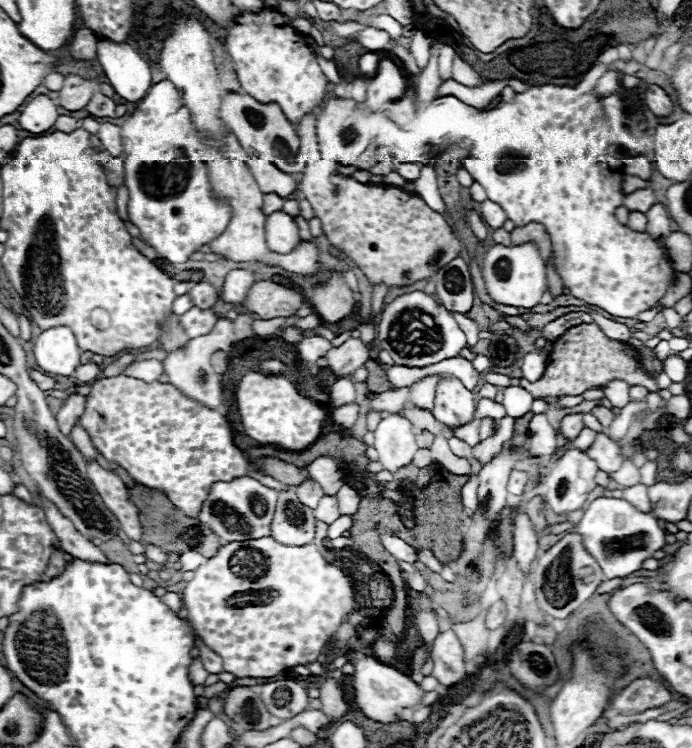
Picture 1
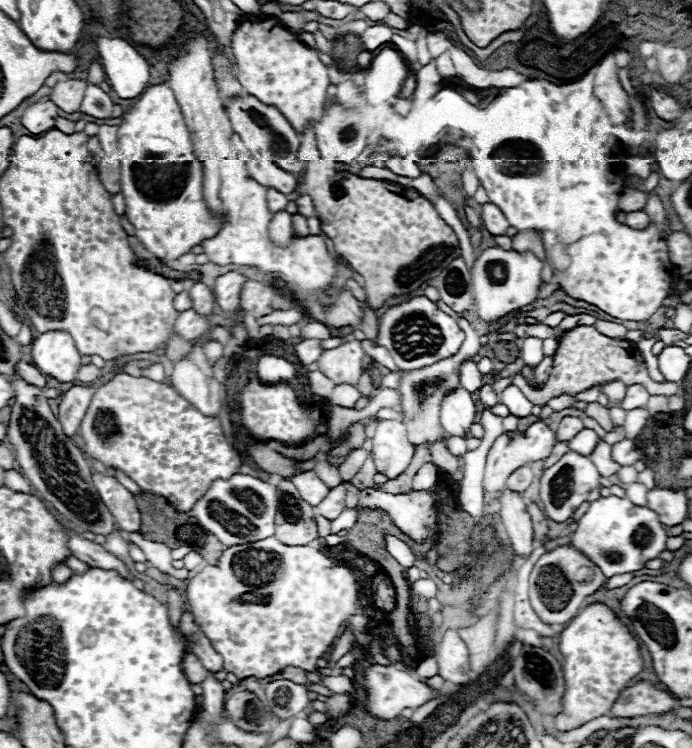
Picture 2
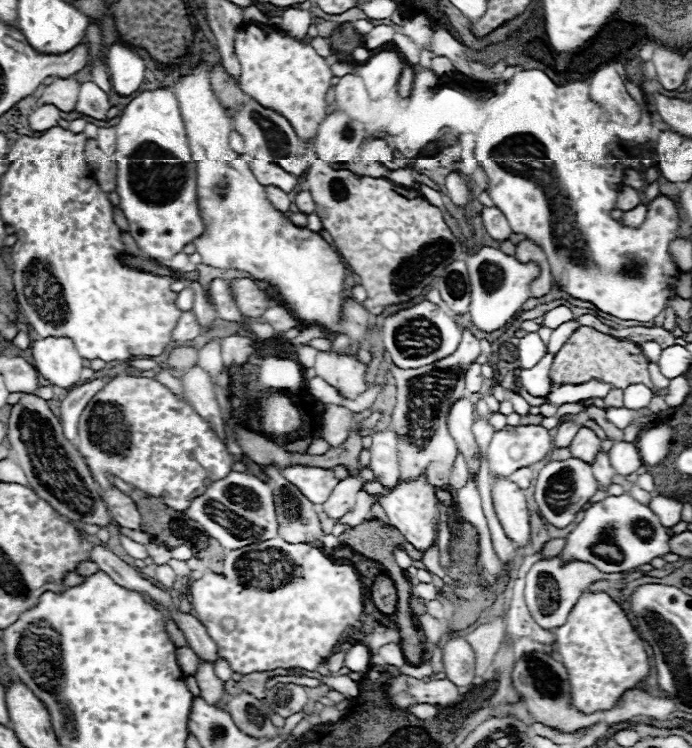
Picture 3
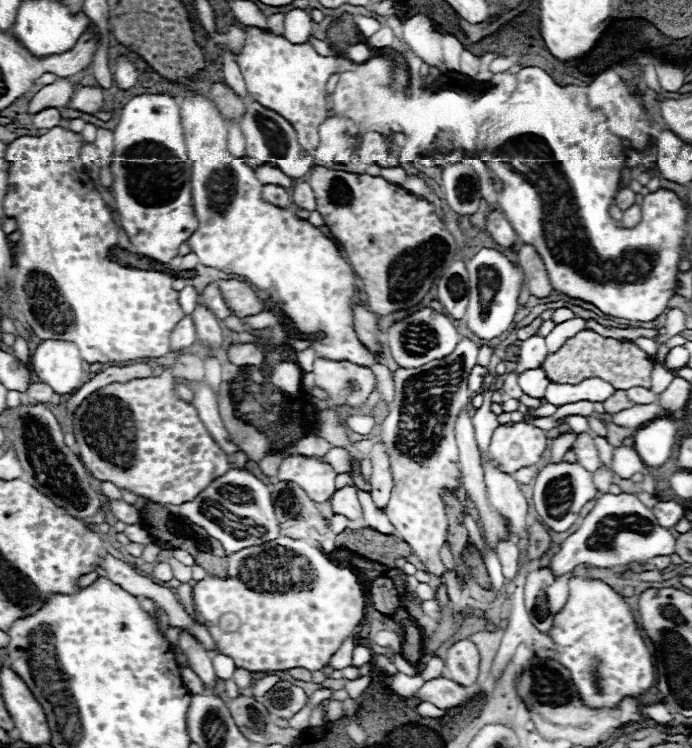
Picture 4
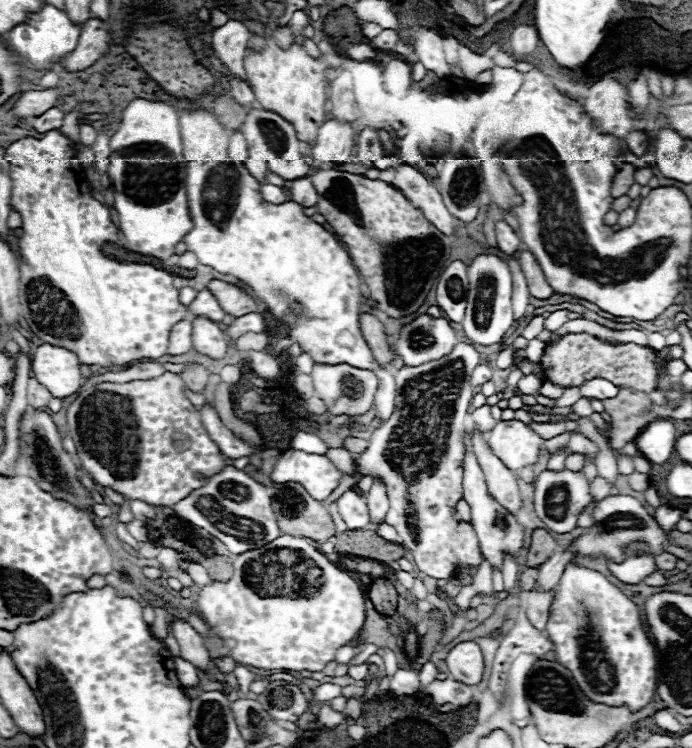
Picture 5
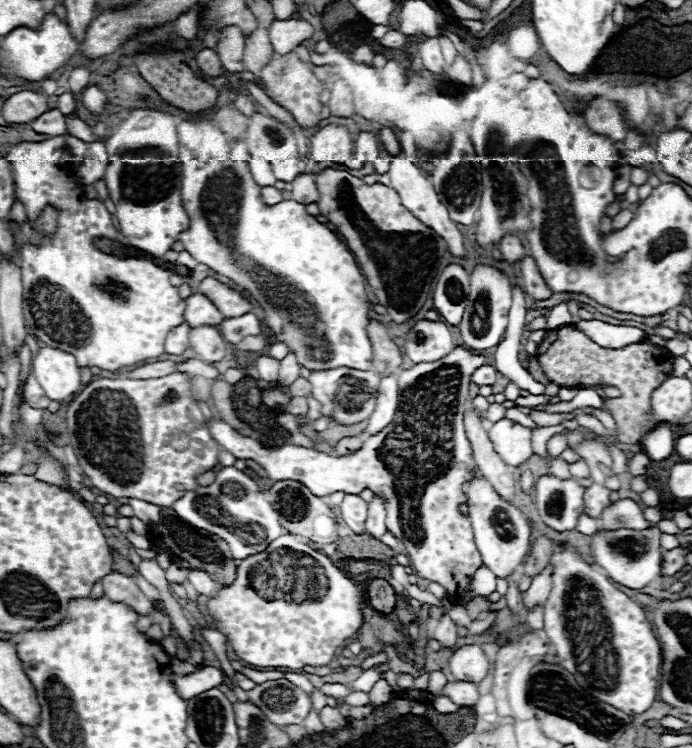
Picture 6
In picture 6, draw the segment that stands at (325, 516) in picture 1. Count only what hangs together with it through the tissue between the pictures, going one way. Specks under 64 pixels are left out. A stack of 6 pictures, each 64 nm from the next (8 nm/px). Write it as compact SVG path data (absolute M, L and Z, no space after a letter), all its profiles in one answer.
M346 494L342 504L340 504L340 518L344 520L346 526L350 526L356 534L364 532L366 524L366 514L368 514L368 504L362 500L358 494Z

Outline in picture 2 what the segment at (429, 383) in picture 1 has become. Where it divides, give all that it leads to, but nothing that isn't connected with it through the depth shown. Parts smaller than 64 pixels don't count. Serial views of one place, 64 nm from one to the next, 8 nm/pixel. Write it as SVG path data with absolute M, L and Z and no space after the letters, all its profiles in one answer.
M444 304L444 312L450 316L458 318L458 326L462 328L462 332L466 334L466 340L462 344L462 348L456 352L456 356L448 358L448 360L440 360L428 368L420 368L420 370L410 370L410 372L404 372L404 378L402 378L402 384L400 384L400 392L402 392L402 412L404 412L404 422L408 426L408 436L414 444L422 444L422 442L428 442L432 444L440 434L444 434L444 430L440 428L440 400L442 396L448 392L448 390L454 390L460 386L460 380L458 380L458 366L468 360L470 356L474 356L480 348L480 336L478 332L474 330L474 326L466 320L458 316L457 313L452 311L449 306Z

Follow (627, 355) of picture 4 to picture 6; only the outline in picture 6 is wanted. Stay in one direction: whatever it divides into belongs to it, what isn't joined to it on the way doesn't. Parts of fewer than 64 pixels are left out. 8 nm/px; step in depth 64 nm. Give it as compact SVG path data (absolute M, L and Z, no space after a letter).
M562 326L560 330L550 330L546 338L538 346L538 362L546 374L546 378L558 386L566 388L590 388L594 384L610 384L616 388L624 388L632 384L636 388L638 398L646 398L656 390L672 372L672 356L658 346L648 342L628 344L624 348L602 348L584 332Z

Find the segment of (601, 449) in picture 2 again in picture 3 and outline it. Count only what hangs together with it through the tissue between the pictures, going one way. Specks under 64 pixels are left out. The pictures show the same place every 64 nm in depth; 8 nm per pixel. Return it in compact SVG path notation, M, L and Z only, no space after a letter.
M598 452L596 460L594 460L594 476L598 478L600 484L610 484L612 476L616 474L614 466L610 464L610 458L606 452Z

